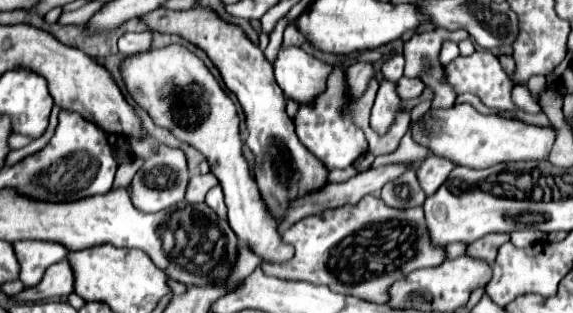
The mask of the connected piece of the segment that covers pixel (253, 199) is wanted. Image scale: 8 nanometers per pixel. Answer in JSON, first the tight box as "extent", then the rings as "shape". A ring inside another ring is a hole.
{"extent":[121,45,293,263],"shape":[[[169,45],[127,57],[121,65],[121,73],[129,93],[143,109],[147,109],[155,125],[169,129],[177,139],[193,145],[205,155],[211,165],[211,173],[223,187],[229,225],[239,241],[247,243],[251,251],[265,263],[289,261],[293,257],[293,247],[289,247],[289,243],[285,245],[285,241],[281,239],[277,223],[269,215],[257,191],[251,167],[243,155],[235,105],[219,87],[205,63],[189,49],[181,45]]]}

